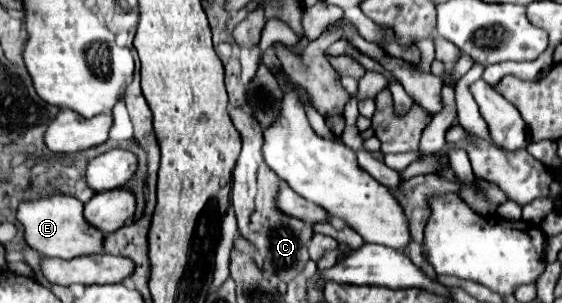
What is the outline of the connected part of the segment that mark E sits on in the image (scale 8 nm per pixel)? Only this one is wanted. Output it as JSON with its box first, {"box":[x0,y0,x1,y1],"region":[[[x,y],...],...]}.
{"box":[16,194,104,258],"region":[[[54,194],[38,200],[20,202],[16,220],[24,226],[24,238],[30,248],[34,248],[40,256],[52,258],[74,258],[82,254],[98,254],[102,252],[104,234],[92,228],[82,216],[84,204],[66,194]]]}

